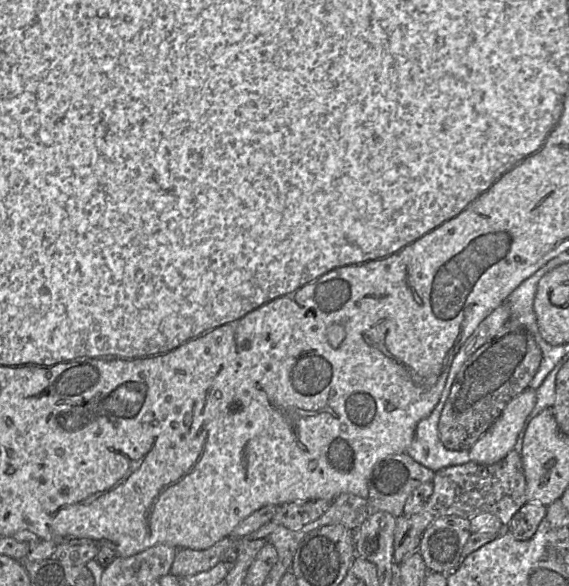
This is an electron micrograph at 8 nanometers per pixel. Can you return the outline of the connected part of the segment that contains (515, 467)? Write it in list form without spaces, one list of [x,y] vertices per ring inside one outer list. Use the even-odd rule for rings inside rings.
[[[511,450],[500,461],[490,464],[468,462],[463,465],[449,466],[435,472],[433,478],[433,493],[422,508],[411,515],[401,515],[396,518],[394,533],[394,563],[398,566],[407,556],[417,551],[423,532],[436,519],[444,516],[458,516],[471,519],[480,513],[491,513],[499,518],[505,528],[514,514],[527,502],[526,480],[522,467],[521,455]]]

